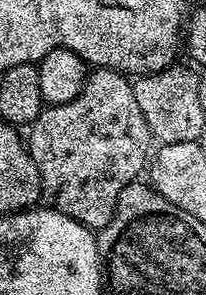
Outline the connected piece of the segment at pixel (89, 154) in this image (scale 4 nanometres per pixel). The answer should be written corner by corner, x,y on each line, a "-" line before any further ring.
95,68
94,70
88,71
87,80
83,83
83,89
81,94
77,94
77,98
73,98
73,102
65,102
64,104
53,104
44,107
43,111
40,112
39,116
29,126
29,131
26,133
25,143
27,151
31,153
33,162
37,166
39,171
39,177
43,183
43,192
47,196
50,203
56,210
61,214
65,214
69,218
73,218
77,222
81,222
85,227
92,230
102,230
106,226
113,216
113,210
115,209
115,203
117,198
121,194
121,190
125,190
125,186
136,183
140,179
139,176
143,172
143,167
148,167
149,156
147,160
147,147
153,144
153,137
149,126
145,122
145,114
141,114
141,109
137,107
137,98
133,98
133,83
124,73
114,72
111,68

